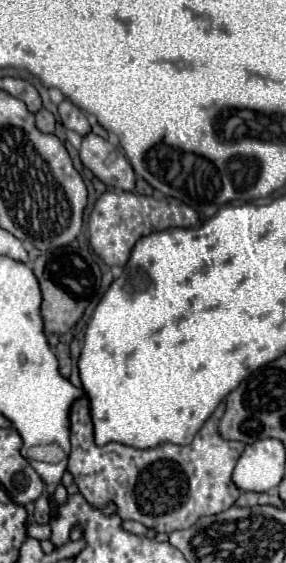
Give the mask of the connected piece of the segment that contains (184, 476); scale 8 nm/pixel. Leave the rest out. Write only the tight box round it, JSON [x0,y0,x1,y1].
[68,396,244,532]

